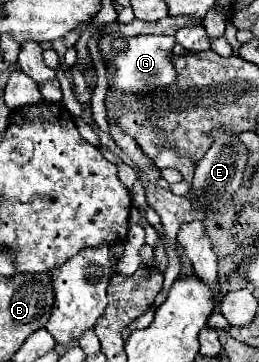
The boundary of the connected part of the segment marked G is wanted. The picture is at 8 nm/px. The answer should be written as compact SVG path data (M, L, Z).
M108 35L100 41L100 47L102 47L102 53L104 53L104 61L110 61L116 65L116 73L112 77L112 85L122 89L122 91L130 91L130 93L142 93L146 89L156 89L156 87L162 87L162 85L168 85L176 79L176 73L174 73L174 67L170 63L170 53L172 53L172 47L176 43L174 37L168 37L168 35L138 35L138 37L130 37L126 39L126 49L120 53L120 55L114 55L112 57L112 37L118 37L118 35Z

